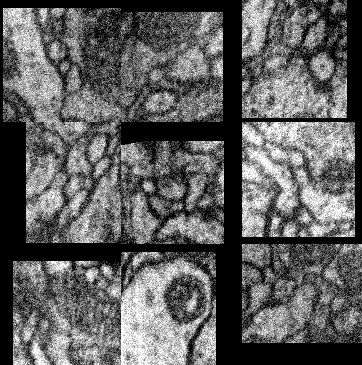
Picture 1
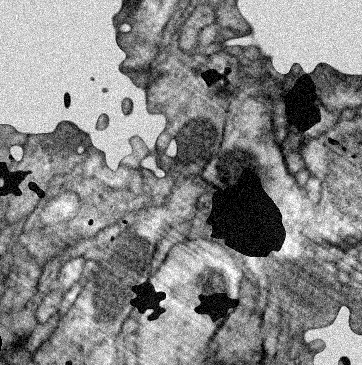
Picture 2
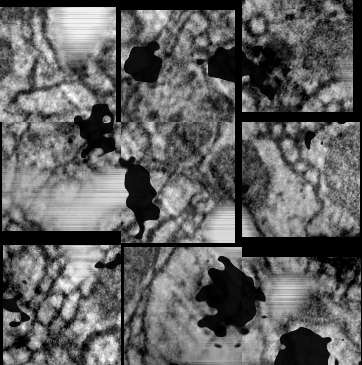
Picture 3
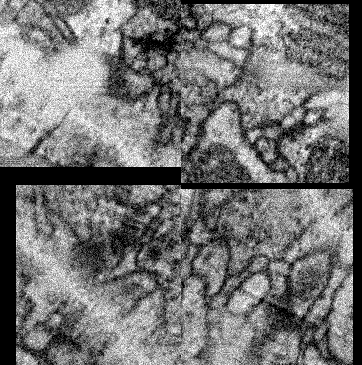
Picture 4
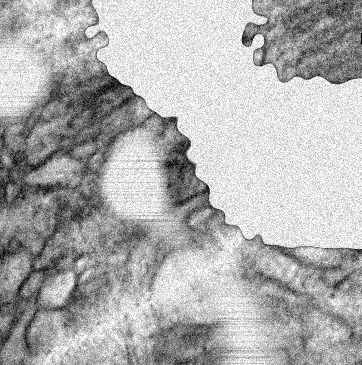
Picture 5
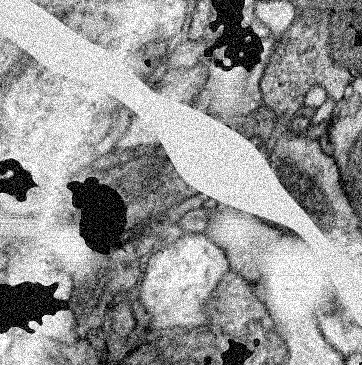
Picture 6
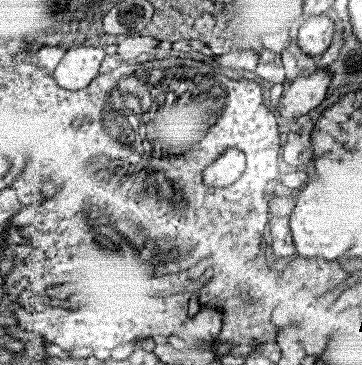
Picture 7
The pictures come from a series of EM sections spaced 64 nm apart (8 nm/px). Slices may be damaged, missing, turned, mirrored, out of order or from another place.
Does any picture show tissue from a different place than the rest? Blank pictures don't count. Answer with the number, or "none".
7

